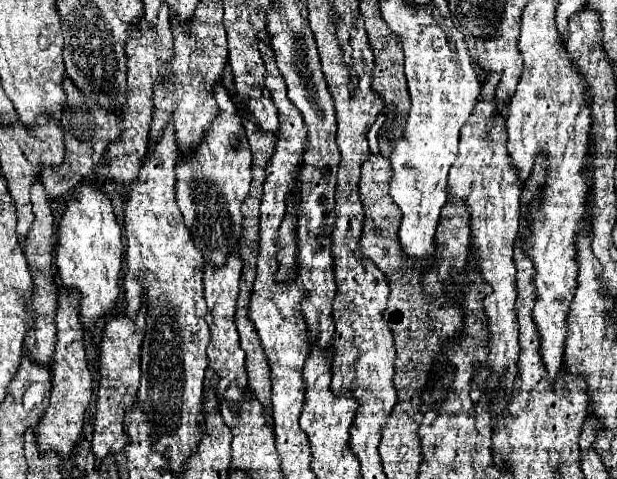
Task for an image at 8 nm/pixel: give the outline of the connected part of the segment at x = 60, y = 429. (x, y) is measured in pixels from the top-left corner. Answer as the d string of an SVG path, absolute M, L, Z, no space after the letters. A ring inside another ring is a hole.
M65 289L67 293L57 293L57 345L53 353L53 379L51 379L51 393L49 393L49 405L41 417L41 423L37 427L37 443L41 451L55 449L59 453L69 455L75 443L79 441L85 409L91 399L91 373L87 369L85 359L85 343L83 343L83 325L79 321L79 295L77 291Z

